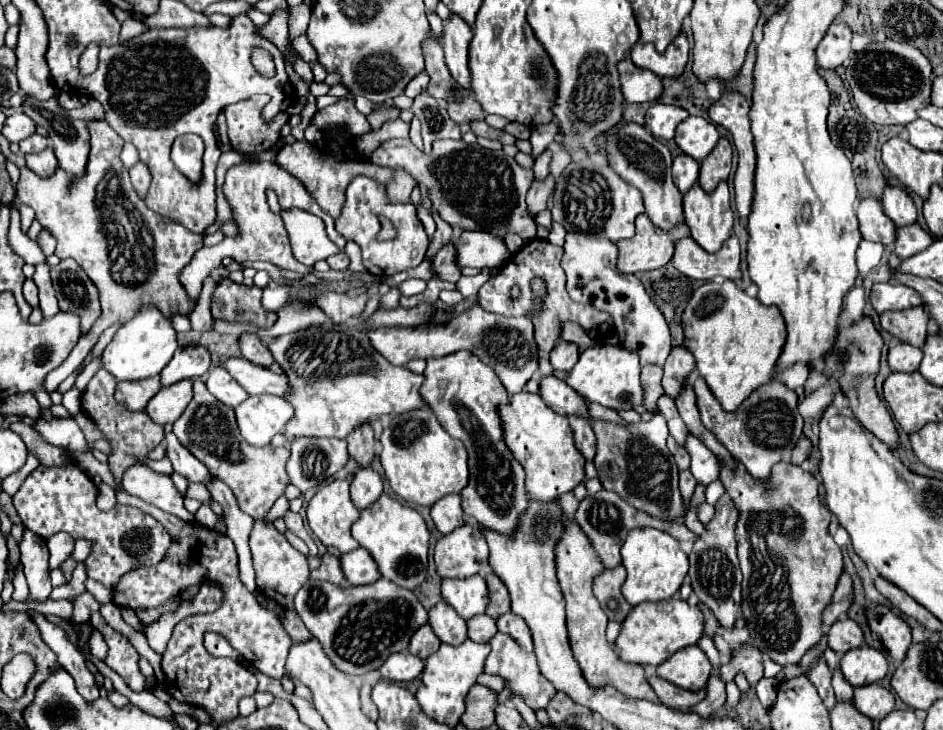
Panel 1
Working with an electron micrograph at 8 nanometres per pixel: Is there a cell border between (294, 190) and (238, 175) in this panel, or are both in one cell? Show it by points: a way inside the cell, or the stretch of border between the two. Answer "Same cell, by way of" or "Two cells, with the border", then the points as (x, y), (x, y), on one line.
Same cell, by way of (267, 173)

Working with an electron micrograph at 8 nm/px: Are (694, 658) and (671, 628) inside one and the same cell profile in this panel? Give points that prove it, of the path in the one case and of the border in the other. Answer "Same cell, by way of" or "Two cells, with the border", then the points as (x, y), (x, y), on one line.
Two cells, with the border (657, 667), (663, 664), (663, 662), (666, 662), (669, 658), (671, 658), (671, 656), (674, 656), (679, 650), (687, 648), (687, 646), (698, 645)

